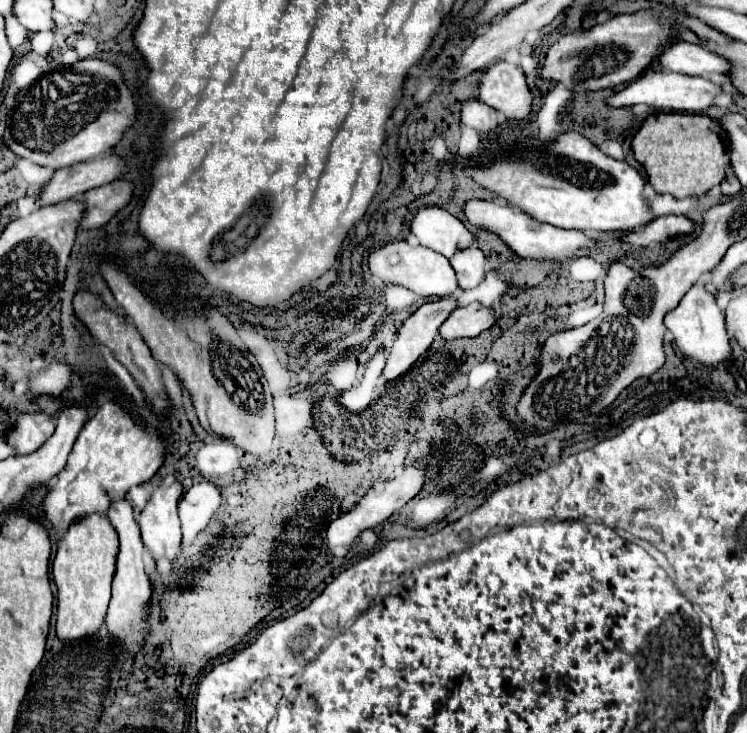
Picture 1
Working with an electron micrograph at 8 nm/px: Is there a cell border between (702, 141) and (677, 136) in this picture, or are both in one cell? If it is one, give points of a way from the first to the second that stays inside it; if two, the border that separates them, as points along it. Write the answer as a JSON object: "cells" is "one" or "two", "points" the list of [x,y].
{"cells":"one","points":[[689,142]]}

